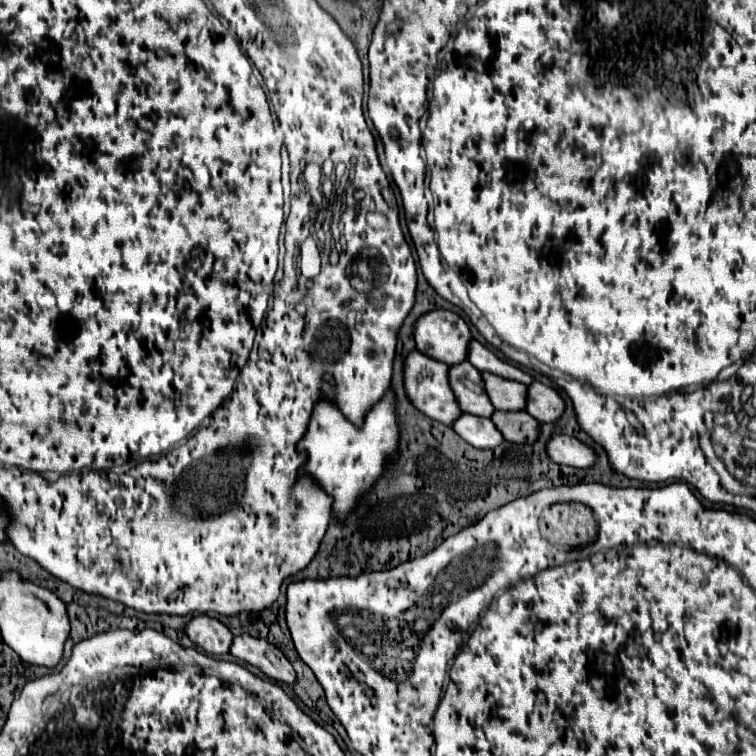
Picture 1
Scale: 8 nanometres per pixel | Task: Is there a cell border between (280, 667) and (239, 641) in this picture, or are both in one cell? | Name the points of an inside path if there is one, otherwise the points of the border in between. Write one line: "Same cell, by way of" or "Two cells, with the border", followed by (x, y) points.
Same cell, by way of (276, 671), (252, 656)

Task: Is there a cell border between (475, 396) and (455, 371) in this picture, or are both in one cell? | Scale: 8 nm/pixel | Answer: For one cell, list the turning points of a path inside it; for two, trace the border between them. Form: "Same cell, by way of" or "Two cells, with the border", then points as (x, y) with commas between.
Same cell, by way of (463, 393)

